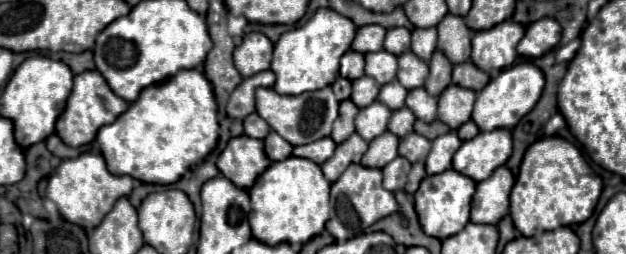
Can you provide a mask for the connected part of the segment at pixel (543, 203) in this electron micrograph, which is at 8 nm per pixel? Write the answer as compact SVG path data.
M540 137L534 141L520 165L516 185L510 193L510 215L524 237L552 231L562 225L584 223L602 193L602 179L588 167L582 153L562 137Z

